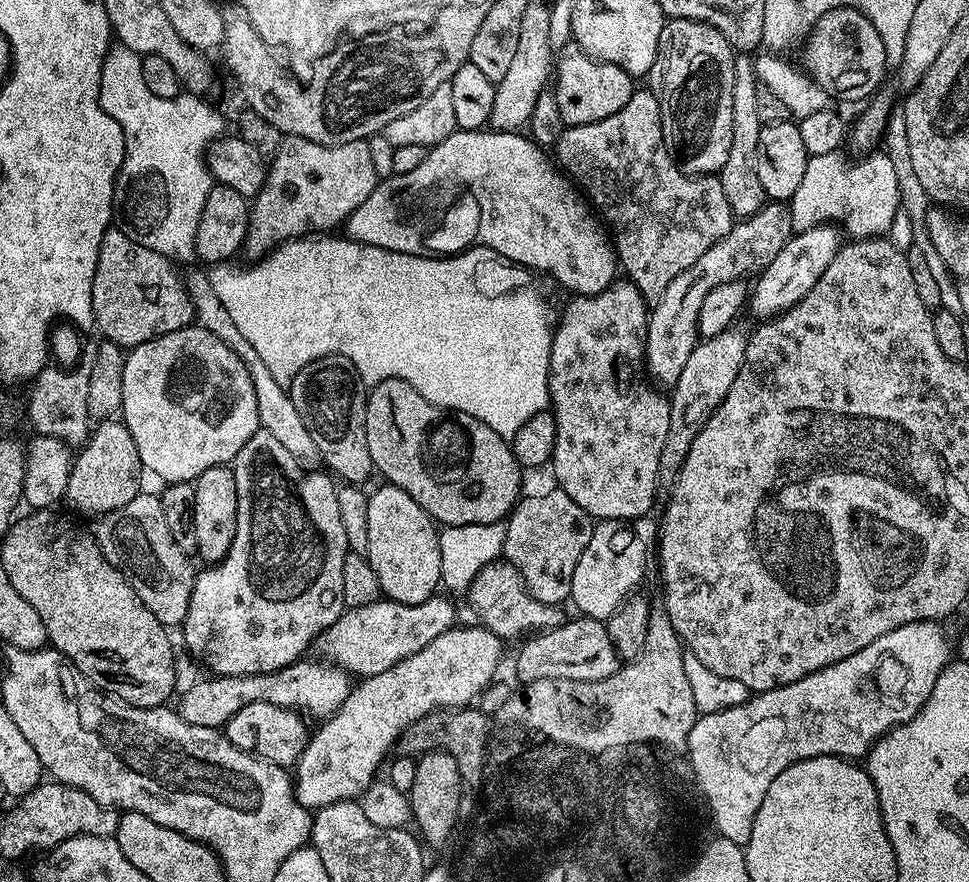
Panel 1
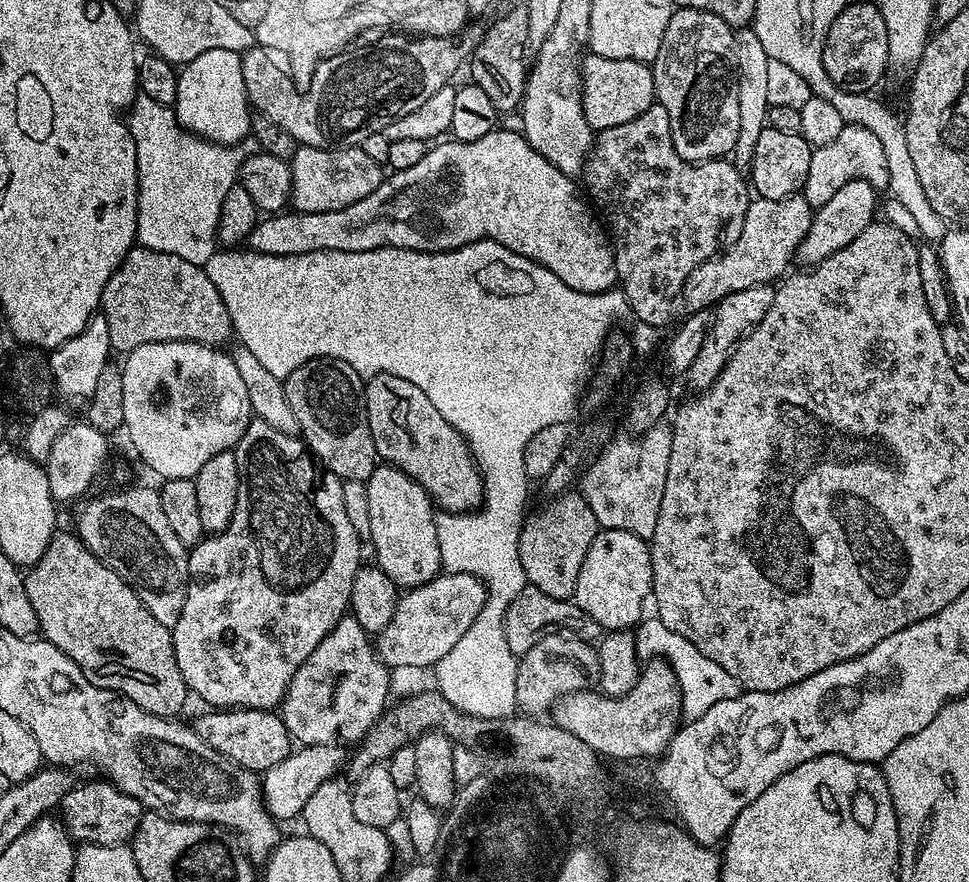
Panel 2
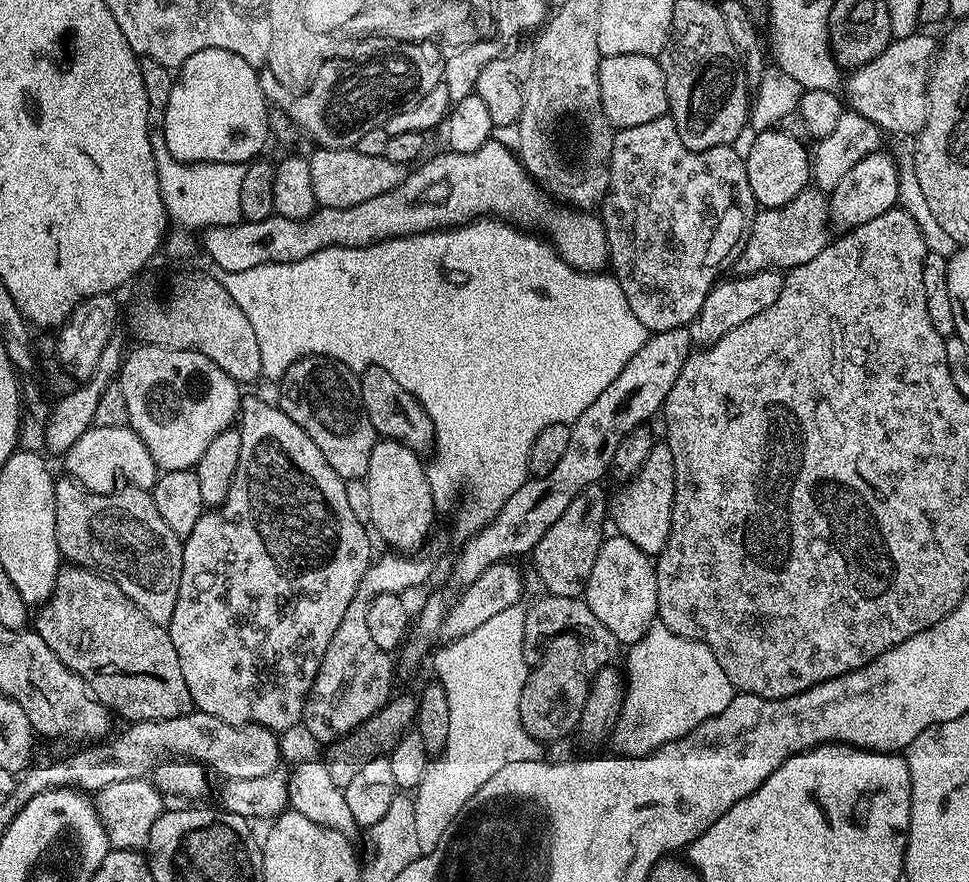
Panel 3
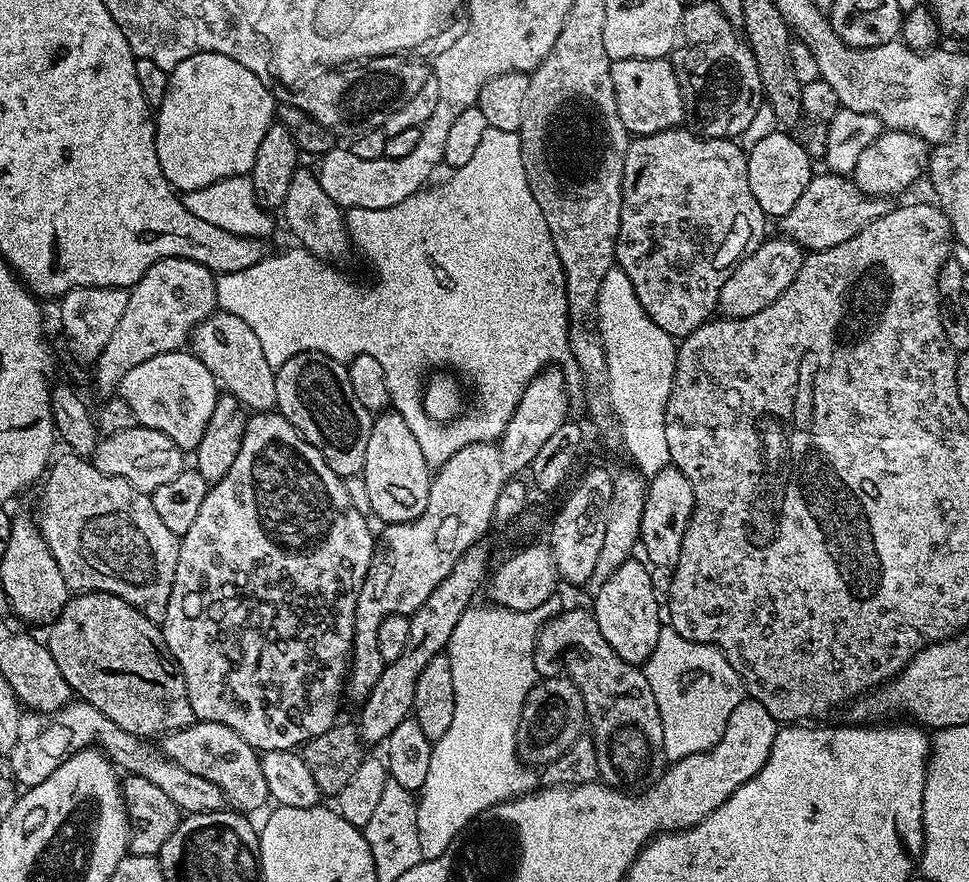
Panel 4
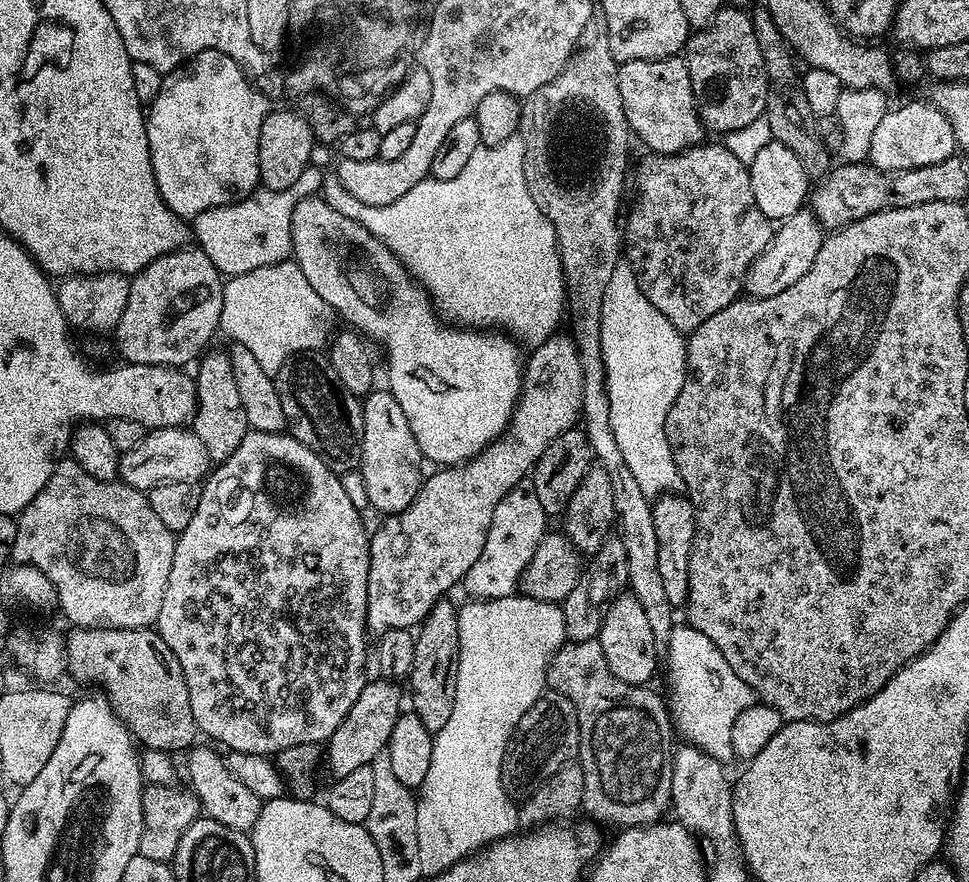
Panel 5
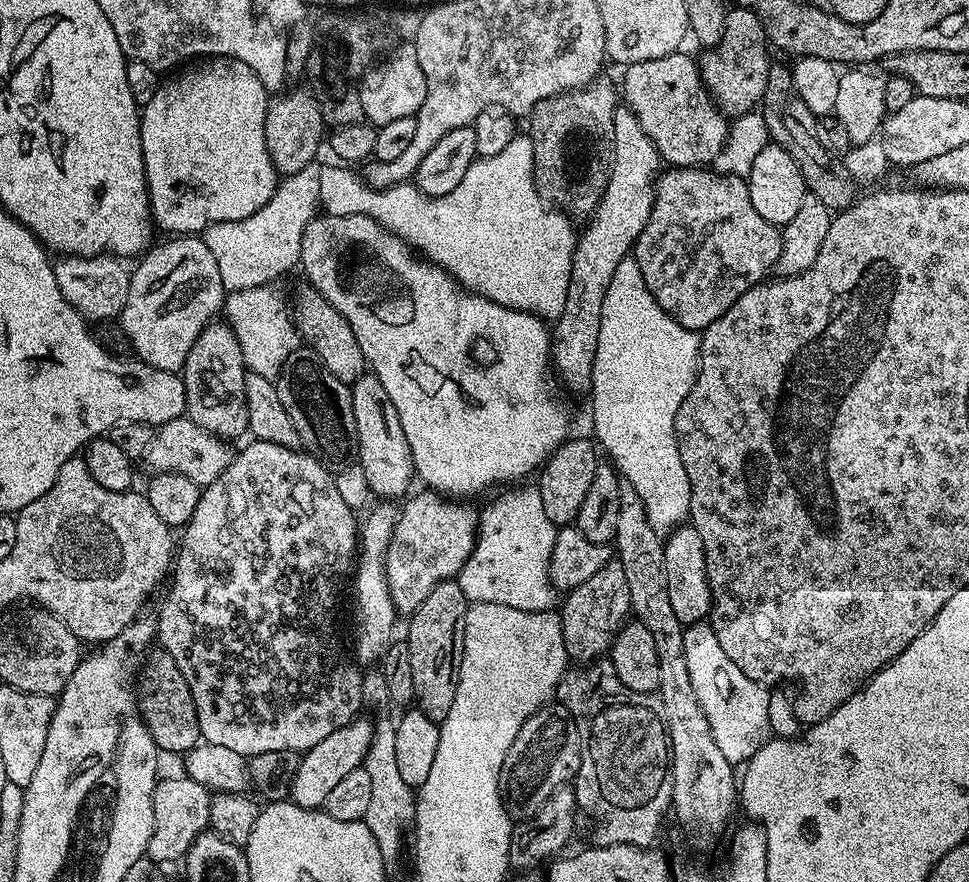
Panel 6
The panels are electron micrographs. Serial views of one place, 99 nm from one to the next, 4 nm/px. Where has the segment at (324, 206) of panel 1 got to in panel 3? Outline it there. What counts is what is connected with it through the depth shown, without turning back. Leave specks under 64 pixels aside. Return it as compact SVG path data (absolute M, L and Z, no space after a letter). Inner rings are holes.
M320 146L313 156L307 157L310 166L310 182L314 184L314 198L321 208L349 208L358 202L367 202L394 190L406 175L401 165L390 162L385 156L362 154L354 146L329 148Z

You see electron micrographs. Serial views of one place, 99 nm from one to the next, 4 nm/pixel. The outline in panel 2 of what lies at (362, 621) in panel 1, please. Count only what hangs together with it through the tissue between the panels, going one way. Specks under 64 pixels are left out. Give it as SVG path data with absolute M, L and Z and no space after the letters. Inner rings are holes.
M445 571L422 586L405 591L397 599L394 618L390 626L375 637L376 655L389 669L428 668L439 665L440 659L458 643L458 638L470 630L474 618L488 601L484 581L470 574Z

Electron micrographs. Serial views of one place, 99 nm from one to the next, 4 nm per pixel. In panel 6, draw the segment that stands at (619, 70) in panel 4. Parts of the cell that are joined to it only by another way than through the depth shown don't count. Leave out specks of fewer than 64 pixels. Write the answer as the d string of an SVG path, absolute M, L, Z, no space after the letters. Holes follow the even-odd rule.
M684 50L671 52L662 58L650 58L646 62L629 64L623 69L623 103L632 111L634 118L638 118L638 126L642 126L642 130L646 130L646 138L650 138L650 142L654 142L661 161L665 165L677 168L711 165L715 161L716 155L724 149L729 125L729 121L718 111L716 103L704 89L699 63L693 57L691 60L686 52Z

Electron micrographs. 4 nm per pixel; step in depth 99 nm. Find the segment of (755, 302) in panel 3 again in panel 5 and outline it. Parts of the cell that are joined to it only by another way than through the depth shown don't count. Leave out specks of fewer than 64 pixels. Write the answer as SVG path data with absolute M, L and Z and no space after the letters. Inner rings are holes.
M808 206L779 221L766 250L762 250L762 254L758 254L758 258L749 266L743 291L752 298L770 298L770 294L782 294L782 290L794 286L794 282L798 282L798 278L802 278L802 274L814 266L814 258L818 258L825 235L825 229L821 228L818 218Z

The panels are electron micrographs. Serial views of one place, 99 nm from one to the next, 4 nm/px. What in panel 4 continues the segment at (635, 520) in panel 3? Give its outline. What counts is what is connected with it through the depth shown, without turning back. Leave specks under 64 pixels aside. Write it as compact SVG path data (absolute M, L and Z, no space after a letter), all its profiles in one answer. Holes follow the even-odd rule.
M669 466L658 470L658 474L654 474L647 481L638 544L641 549L644 547L649 560L647 563L653 569L675 568L678 554L682 552L682 538L686 532L688 519L692 517L693 500L694 492L690 490L690 482L686 482L686 474L682 474L682 470Z

